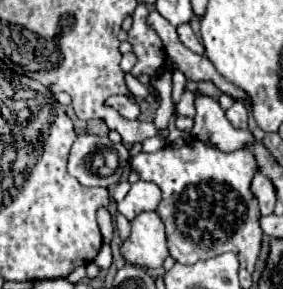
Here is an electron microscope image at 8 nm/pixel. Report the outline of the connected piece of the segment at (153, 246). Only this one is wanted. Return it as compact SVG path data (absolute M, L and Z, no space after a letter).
M142 212L130 224L132 232L122 244L122 256L144 268L160 268L170 256L162 218L156 212Z

